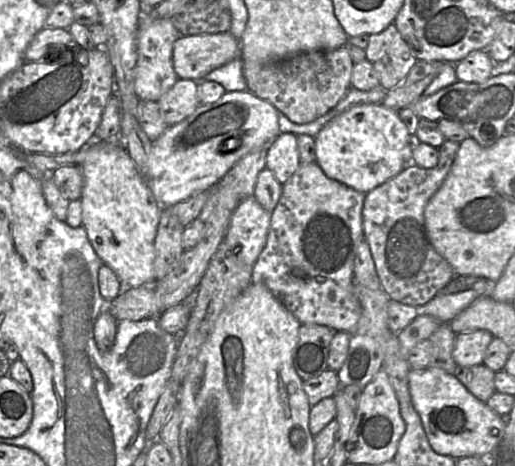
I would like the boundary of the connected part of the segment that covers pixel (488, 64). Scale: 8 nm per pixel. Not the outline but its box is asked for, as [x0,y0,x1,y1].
[455,50,497,82]

